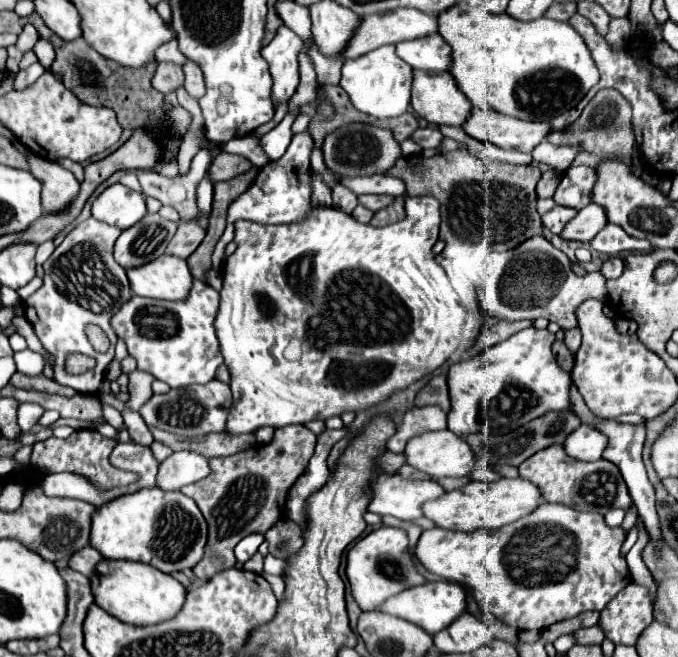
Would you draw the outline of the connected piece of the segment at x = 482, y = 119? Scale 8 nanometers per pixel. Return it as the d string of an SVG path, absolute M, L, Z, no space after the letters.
M486 108L474 110L464 124L464 130L478 140L490 142L504 150L514 148L524 154L530 154L552 132L546 122L524 122Z

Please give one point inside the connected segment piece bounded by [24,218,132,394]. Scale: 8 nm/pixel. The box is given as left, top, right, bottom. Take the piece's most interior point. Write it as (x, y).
(83, 285)

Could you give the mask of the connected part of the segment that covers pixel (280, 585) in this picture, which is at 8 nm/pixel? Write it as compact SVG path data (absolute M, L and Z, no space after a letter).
M262 572L262 576L270 582L270 586L272 586L272 590L274 590L274 594L276 594L276 598L278 600L282 600L282 592L284 592L284 580L280 578L280 576L274 576L274 574L268 574L268 572Z

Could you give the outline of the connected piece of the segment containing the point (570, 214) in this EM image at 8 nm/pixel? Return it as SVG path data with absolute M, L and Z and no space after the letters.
M554 206L548 214L542 216L542 222L548 230L552 230L554 234L560 234L564 230L564 226L576 216L576 210L566 208L566 206Z

